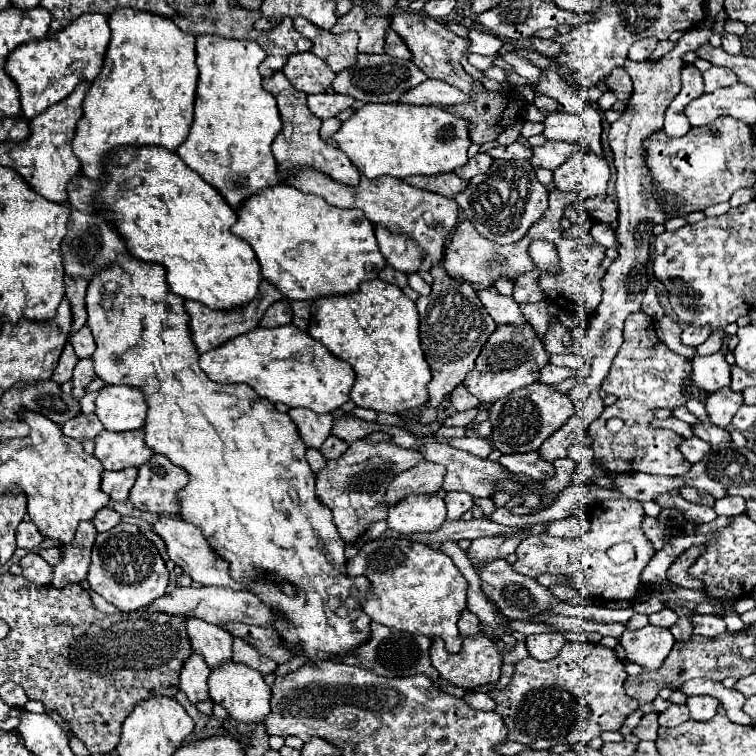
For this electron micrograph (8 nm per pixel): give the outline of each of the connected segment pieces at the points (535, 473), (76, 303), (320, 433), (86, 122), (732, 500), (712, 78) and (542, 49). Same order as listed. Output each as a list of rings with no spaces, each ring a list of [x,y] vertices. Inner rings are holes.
[[[533,452],[533,454],[503,454],[499,458],[499,464],[503,468],[507,468],[509,472],[523,472],[529,478],[539,480],[539,482],[545,482],[555,476],[553,464],[541,460],[537,452]]]
[[[65,274],[65,296],[71,300],[73,310],[73,332],[85,326],[87,312],[85,312],[85,292],[87,292],[87,280],[85,278],[73,278],[71,274]]]
[[[291,408],[289,416],[299,428],[299,434],[307,448],[319,448],[323,440],[331,434],[333,416],[331,414],[313,414],[305,408]]]
[[[117,8],[109,14],[109,26],[111,40],[103,68],[85,96],[83,116],[77,122],[77,132],[73,138],[73,152],[89,178],[97,178],[101,174],[101,158],[115,146],[163,146],[167,150],[177,150],[181,142],[185,142],[191,128],[199,76],[195,64],[195,36],[183,32],[171,18],[161,18],[159,14],[131,8]]]
[[[729,496],[729,498],[721,498],[715,502],[713,510],[717,512],[717,516],[739,516],[745,512],[745,500],[741,496]]]
[[[711,66],[709,70],[705,70],[703,74],[703,80],[705,80],[705,92],[713,92],[717,88],[723,88],[723,86],[731,86],[737,82],[735,74],[729,70],[729,68],[719,68],[719,66]]]
[[[533,38],[531,44],[533,44],[533,48],[535,48],[539,54],[549,56],[549,58],[555,56],[557,50],[559,50],[559,44],[555,44],[553,40],[539,40],[539,38]]]

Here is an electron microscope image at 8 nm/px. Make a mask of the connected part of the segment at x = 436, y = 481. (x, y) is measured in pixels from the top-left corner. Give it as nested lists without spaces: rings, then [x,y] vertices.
[[[421,460],[411,470],[405,470],[399,474],[387,490],[387,504],[395,504],[401,498],[409,494],[437,494],[445,478],[445,468],[441,464],[433,464],[427,460]]]

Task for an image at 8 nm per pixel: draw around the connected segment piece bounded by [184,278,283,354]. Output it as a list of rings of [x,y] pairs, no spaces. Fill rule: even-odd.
[[[265,278],[261,280],[261,286],[259,286],[259,294],[245,304],[245,308],[233,308],[233,310],[212,310],[207,306],[193,300],[185,300],[184,306],[187,314],[189,314],[189,326],[191,326],[191,336],[193,336],[193,342],[197,346],[197,350],[203,354],[203,352],[209,352],[217,346],[221,346],[227,338],[235,338],[239,334],[245,334],[253,328],[257,328],[261,316],[265,314],[265,310],[281,300],[283,294],[271,284],[267,282]]]

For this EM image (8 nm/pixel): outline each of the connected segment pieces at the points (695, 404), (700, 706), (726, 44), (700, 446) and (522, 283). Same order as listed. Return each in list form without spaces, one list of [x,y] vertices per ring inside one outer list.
[[[687,392],[684,393],[686,397],[686,407],[694,414],[699,420],[710,421],[703,402],[692,398]]]
[[[691,696],[687,698],[687,706],[691,710],[693,720],[709,720],[717,714],[719,700],[713,696]]]
[[[723,34],[723,50],[729,54],[741,54],[741,40],[735,34]]]
[[[691,436],[691,438],[683,438],[683,440],[681,440],[679,450],[681,450],[681,454],[683,454],[691,464],[695,464],[695,462],[699,462],[705,454],[709,454],[711,446],[709,446],[707,442],[703,442],[701,438]]]
[[[537,272],[521,274],[521,278],[515,278],[515,288],[513,288],[513,300],[517,304],[521,302],[541,302],[545,300],[545,294],[537,290]]]

